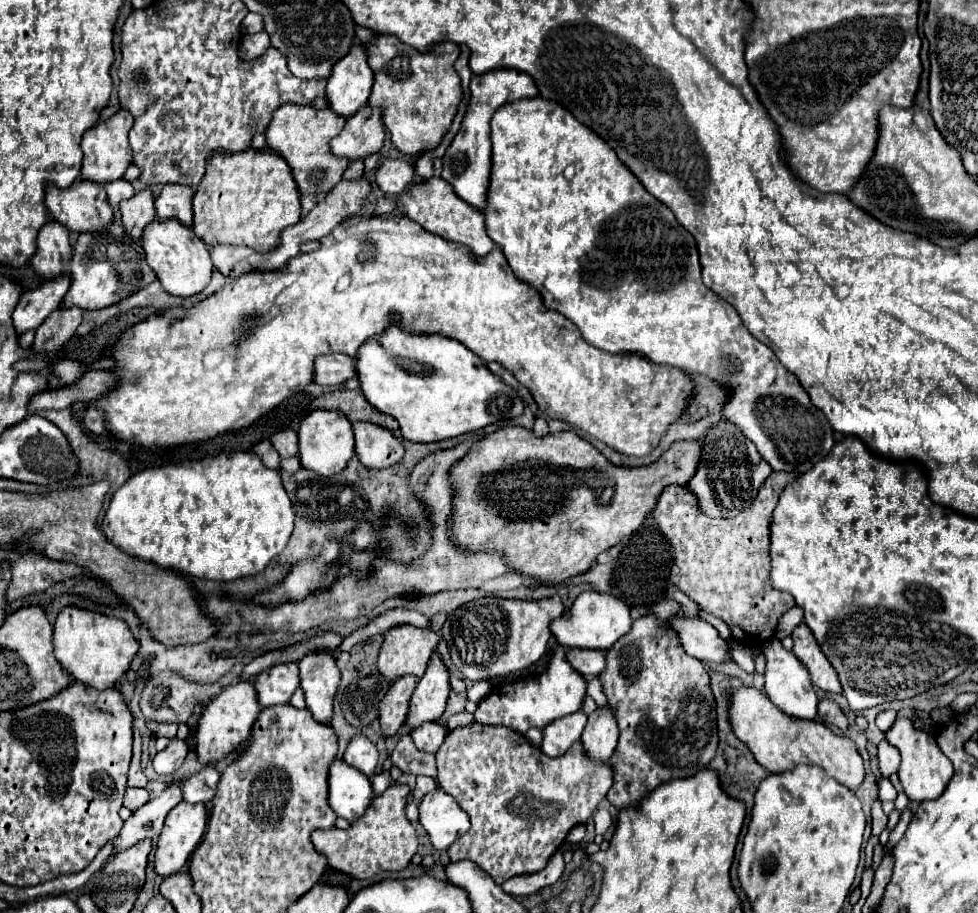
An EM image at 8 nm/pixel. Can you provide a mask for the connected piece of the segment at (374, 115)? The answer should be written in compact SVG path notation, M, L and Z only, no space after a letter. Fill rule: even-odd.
M363 106L357 114L347 118L345 128L331 140L331 150L339 158L355 162L379 152L383 138L385 130L381 126L381 112L377 108Z

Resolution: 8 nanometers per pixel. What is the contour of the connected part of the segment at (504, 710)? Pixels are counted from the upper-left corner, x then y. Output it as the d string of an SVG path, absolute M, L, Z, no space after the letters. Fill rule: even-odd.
M557 648L555 656L551 658L547 670L537 676L535 680L523 682L523 684L503 684L495 688L483 702L477 704L475 710L475 722L479 724L499 724L507 726L519 734L525 734L529 728L545 728L557 718L563 718L567 714L573 714L581 708L583 698L585 698L585 680L577 670L573 670L563 658L565 648Z

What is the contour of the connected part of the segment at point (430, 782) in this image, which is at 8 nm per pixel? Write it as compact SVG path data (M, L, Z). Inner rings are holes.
M421 776L421 778L417 778L417 786L415 786L415 790L413 790L413 798L415 798L415 800L421 800L425 794L433 792L435 788L437 788L437 782L435 782L433 778Z

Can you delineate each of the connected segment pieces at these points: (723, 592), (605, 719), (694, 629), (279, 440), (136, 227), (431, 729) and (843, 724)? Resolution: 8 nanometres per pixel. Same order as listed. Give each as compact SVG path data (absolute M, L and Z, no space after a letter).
M771 474L753 504L743 510L735 518L707 518L697 510L697 500L689 494L687 486L669 486L665 494L661 494L653 518L659 522L663 534L667 534L667 540L671 542L675 550L675 562L671 566L671 582L687 594L693 602L699 604L701 610L719 616L731 630L731 636L745 644L747 648L761 648L765 646L773 636L777 628L777 620L791 608L795 606L793 596L787 592L777 592L769 586L769 522L773 516L773 508L777 506L777 500L787 484L795 480L795 474Z
M597 708L589 714L589 722L581 736L583 752L597 762L609 762L617 746L617 724L613 724L613 712L609 708Z
M673 618L665 622L679 638L687 654L703 662L729 660L729 640L723 640L717 630L701 618Z
M285 428L285 430L279 430L277 434L273 434L271 444L279 452L281 458L297 456L297 432L293 432L291 428Z
M141 190L135 196L131 196L129 200L123 200L119 204L119 210L121 210L121 224L123 224L125 232L133 240L139 242L147 224L151 224L155 220L155 206L153 206L151 190Z
M427 722L425 726L419 726L411 732L411 738L413 738L415 746L419 750L431 752L431 754L435 754L439 750L445 736L447 736L447 730L443 726L439 726L437 722Z
M825 698L825 700L819 702L819 718L821 718L825 724L833 724L833 726L837 726L837 728L841 728L841 730L847 730L847 726L849 726L847 716L845 716L845 714L841 712L841 708L839 708L833 700L829 700L829 698Z

